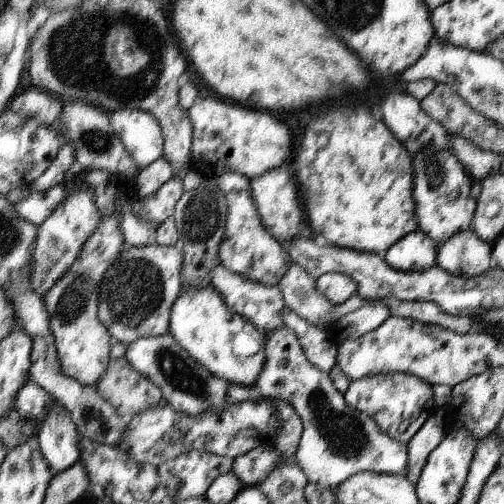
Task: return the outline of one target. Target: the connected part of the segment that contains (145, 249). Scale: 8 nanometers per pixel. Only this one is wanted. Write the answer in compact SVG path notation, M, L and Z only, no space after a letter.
M153 241L146 246L122 248L118 260L105 276L100 292L100 319L108 326L114 341L132 344L135 340L145 339L148 336L164 336L169 332L174 304L181 295L183 263L184 253L179 245L160 246Z

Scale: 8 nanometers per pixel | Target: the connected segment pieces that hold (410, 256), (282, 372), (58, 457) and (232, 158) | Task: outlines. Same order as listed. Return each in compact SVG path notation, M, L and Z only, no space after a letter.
M422 231L409 232L383 255L385 261L399 271L426 271L438 267L438 246Z
M283 325L266 333L265 340L267 364L253 388L266 399L283 399L292 404L303 425L294 460L310 483L333 489L365 471L407 476L406 447L383 434L376 420L346 405L344 394L336 388L329 374L308 361L292 330Z
M54 402L36 436L49 468L54 468L56 475L80 461L79 435L68 410Z
M223 97L196 98L194 106L187 109L193 125L190 167L207 180L215 180L224 171L242 174L256 180L266 172L288 164L290 132L284 122L278 122L270 112L246 108Z

